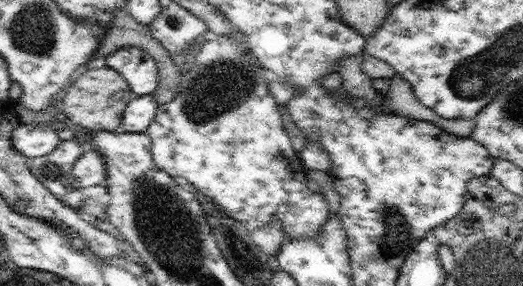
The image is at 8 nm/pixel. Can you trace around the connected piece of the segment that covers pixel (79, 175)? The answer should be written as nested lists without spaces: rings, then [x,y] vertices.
[[[84,143],[81,157],[74,163],[71,170],[73,188],[85,191],[87,187],[104,185],[106,175],[103,156],[91,144]]]

